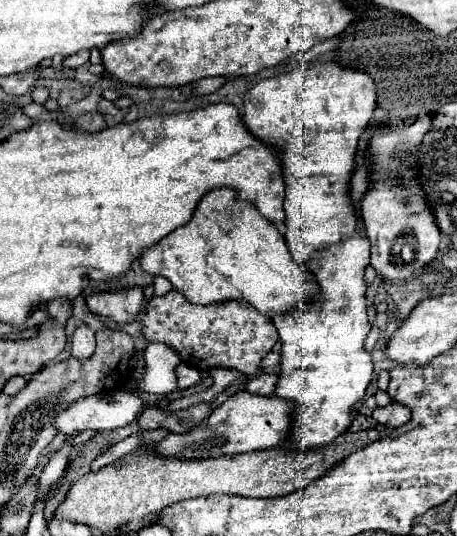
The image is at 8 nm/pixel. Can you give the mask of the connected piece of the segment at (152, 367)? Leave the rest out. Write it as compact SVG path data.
M151 342L147 344L143 358L143 378L135 382L137 388L133 390L147 394L169 394L177 390L177 366L181 364L181 358L177 356L177 352L173 352L173 348L159 342Z

